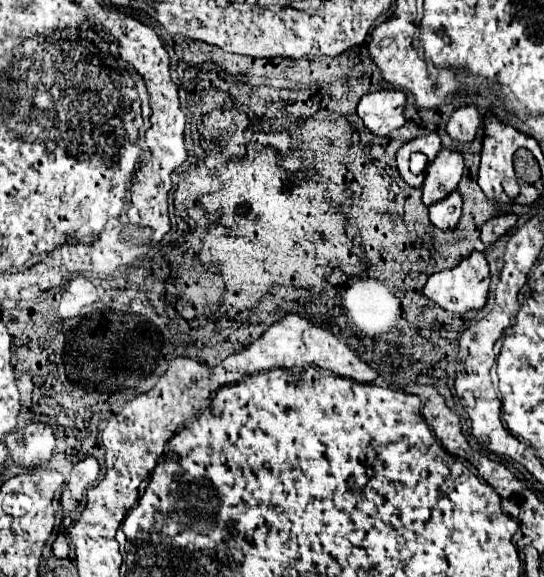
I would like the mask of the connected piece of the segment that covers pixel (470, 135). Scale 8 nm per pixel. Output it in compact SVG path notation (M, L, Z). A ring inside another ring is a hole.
M461 107L451 115L451 119L447 123L447 133L449 133L451 141L455 141L459 145L469 145L469 143L473 143L479 127L481 127L481 121L479 121L477 109Z

